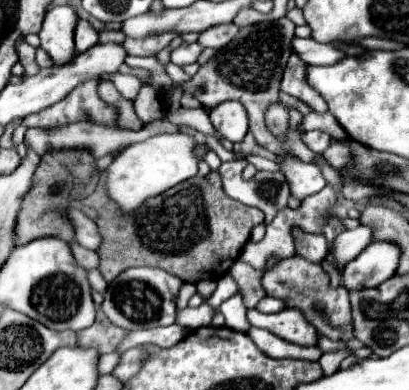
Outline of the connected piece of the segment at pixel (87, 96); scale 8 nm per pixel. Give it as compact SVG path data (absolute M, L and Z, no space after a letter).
M90 79L90 83L80 83L78 87L74 87L74 91L70 91L70 95L66 95L66 99L44 109L42 113L22 119L22 125L56 129L78 121L90 121L104 127L118 127L118 109L100 99L100 95L96 93L94 79Z

